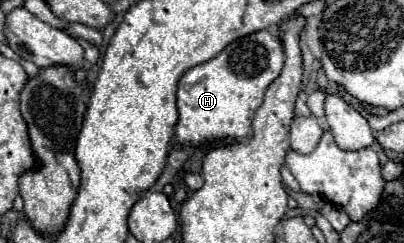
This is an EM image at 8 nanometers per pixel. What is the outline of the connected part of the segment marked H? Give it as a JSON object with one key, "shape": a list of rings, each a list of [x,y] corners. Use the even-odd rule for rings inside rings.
{"shape":[[[268,30],[254,32],[228,44],[212,60],[190,68],[178,82],[178,142],[202,144],[222,138],[248,138],[252,136],[252,116],[264,100],[266,88],[276,80],[284,66],[282,46]]]}

